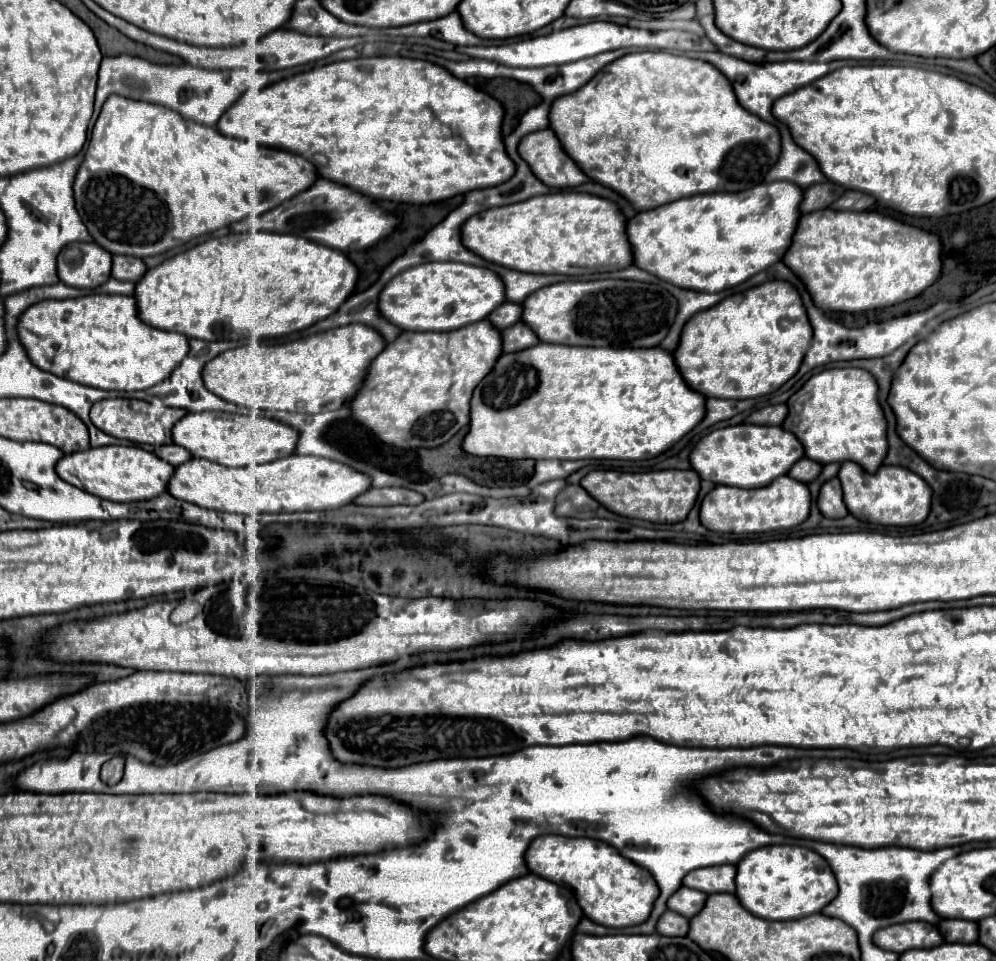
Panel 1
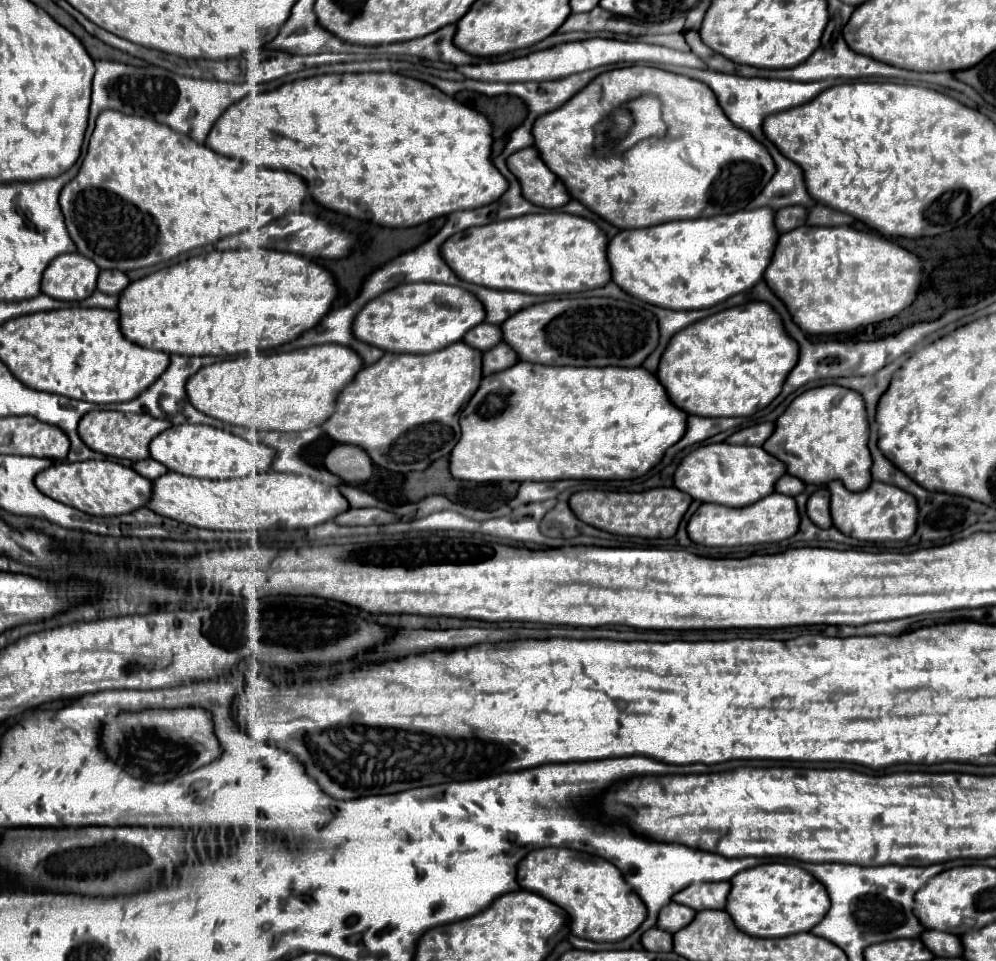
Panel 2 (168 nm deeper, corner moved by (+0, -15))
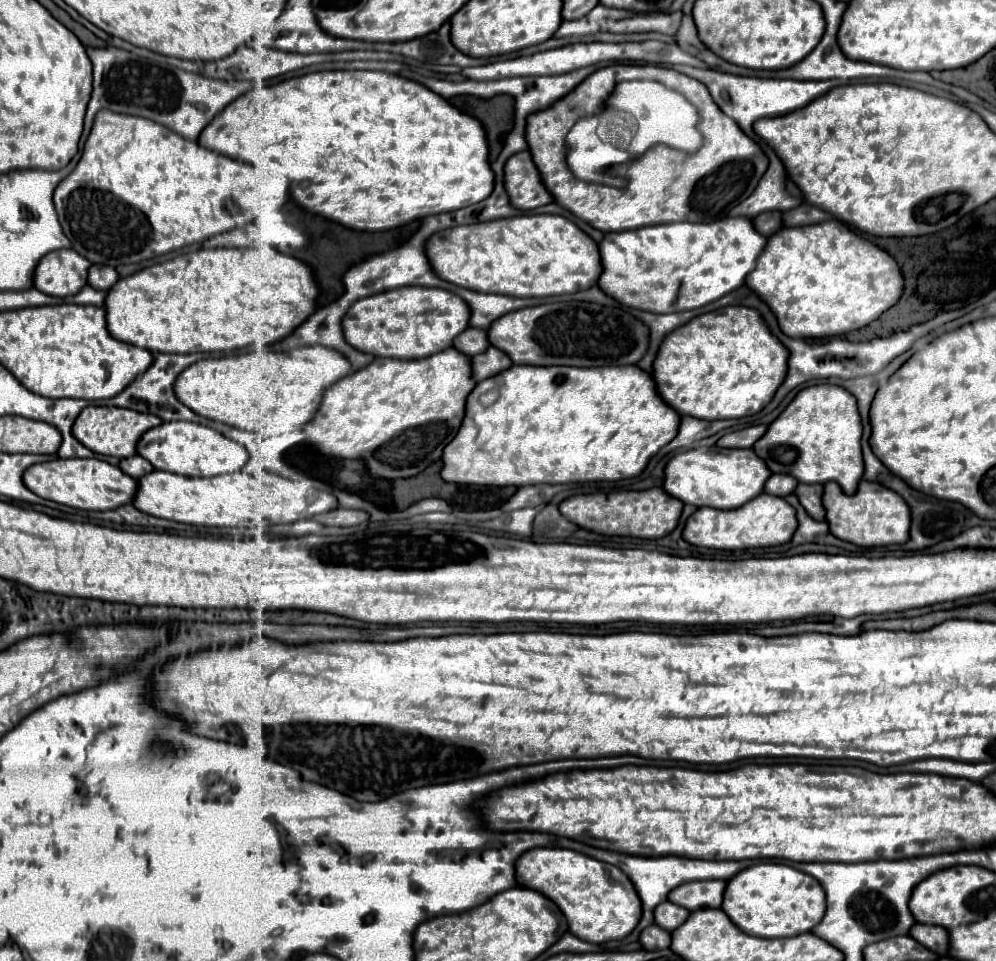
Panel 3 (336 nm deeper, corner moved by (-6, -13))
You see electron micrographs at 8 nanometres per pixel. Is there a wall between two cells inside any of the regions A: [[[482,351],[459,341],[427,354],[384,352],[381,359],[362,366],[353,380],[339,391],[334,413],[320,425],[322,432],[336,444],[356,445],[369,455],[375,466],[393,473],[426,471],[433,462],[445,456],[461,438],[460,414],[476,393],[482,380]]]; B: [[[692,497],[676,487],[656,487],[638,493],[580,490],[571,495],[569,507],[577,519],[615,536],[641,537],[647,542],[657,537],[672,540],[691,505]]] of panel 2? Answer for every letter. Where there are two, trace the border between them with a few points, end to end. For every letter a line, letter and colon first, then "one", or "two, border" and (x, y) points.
A: one
B: one

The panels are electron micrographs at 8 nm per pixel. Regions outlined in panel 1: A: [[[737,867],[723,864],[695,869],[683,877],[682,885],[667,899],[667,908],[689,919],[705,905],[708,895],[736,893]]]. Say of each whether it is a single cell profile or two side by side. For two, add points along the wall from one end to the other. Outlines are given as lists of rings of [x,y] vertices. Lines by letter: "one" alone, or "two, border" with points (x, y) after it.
A: two, border (682, 885), (699, 889), (707, 895)

